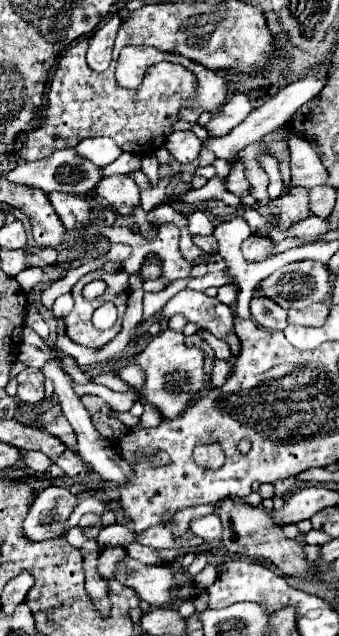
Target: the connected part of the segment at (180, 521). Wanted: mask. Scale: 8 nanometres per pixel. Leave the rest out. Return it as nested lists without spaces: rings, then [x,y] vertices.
[[[200,505],[190,507],[178,512],[171,523],[172,535],[174,538],[182,537],[188,530],[189,522],[191,522],[197,515],[207,515],[214,512],[213,505]]]

